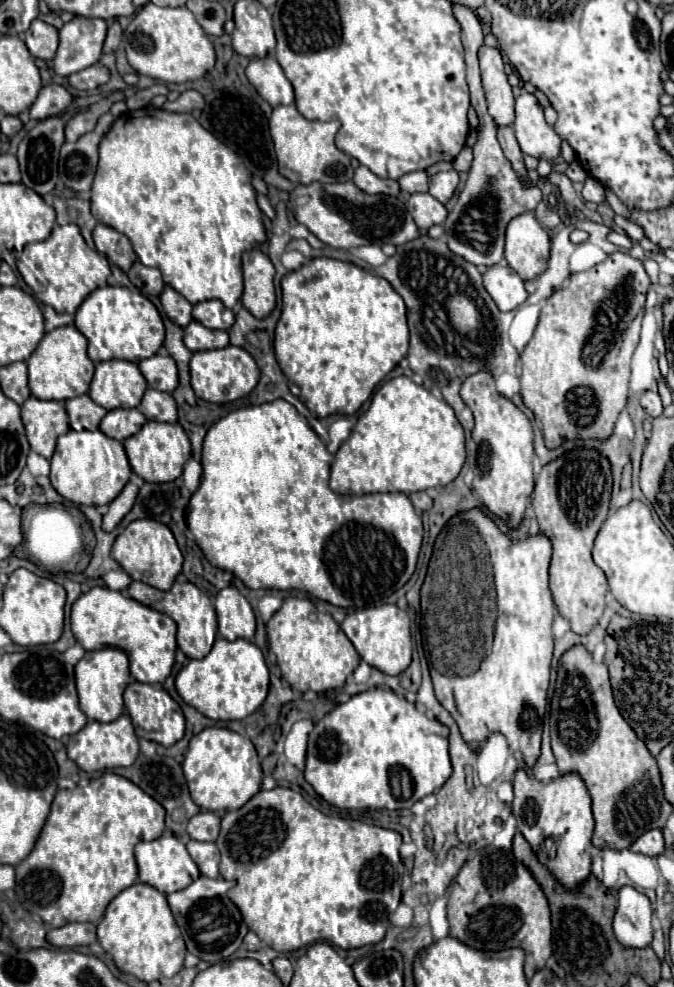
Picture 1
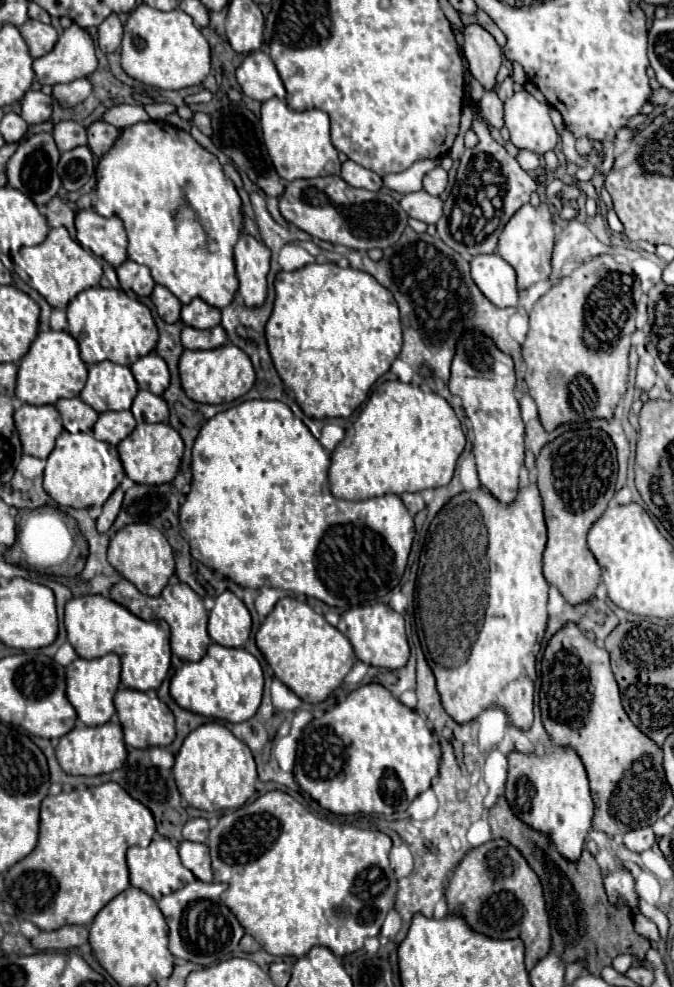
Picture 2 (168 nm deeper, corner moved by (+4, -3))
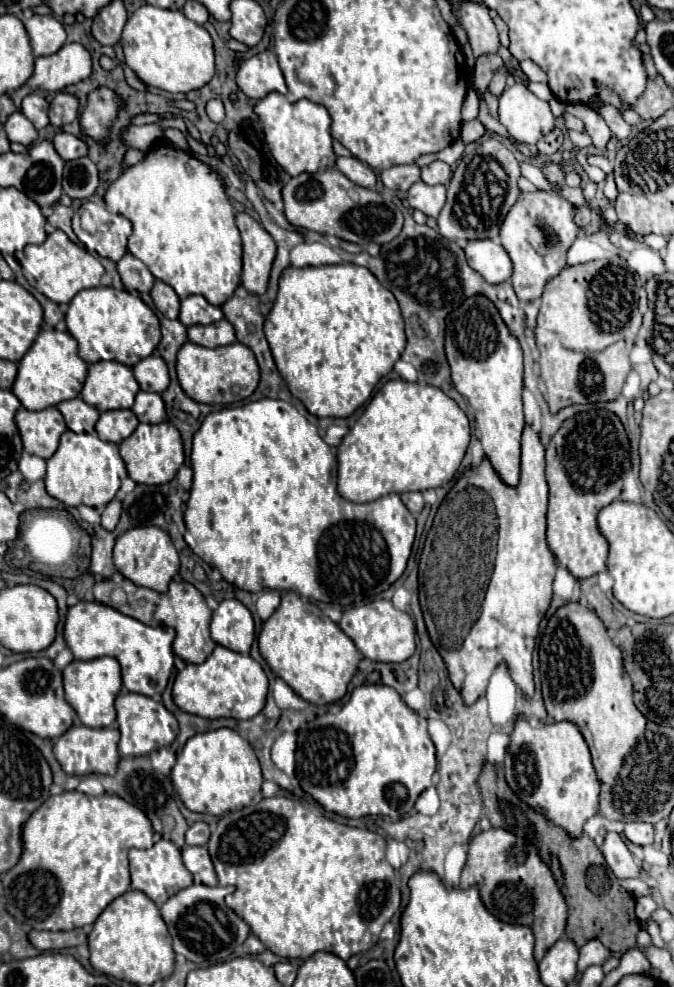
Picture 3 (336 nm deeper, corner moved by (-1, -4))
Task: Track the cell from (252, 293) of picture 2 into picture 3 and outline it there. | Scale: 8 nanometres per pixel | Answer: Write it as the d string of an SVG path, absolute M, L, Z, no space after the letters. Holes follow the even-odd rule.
M246 212L236 214L236 226L242 236L244 248L244 270L242 284L252 294L264 294L270 278L276 244L268 232Z

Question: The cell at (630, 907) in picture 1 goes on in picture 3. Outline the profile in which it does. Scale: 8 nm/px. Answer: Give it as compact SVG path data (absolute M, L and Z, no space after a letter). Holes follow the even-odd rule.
M606 832L604 844L600 850L602 850L608 866L612 868L612 872L616 872L618 878L640 876L640 866L618 832Z

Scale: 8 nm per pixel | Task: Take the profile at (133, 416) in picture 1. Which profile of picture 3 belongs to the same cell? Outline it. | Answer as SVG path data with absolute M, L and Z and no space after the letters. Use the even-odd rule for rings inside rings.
M108 410L100 414L100 420L96 422L96 432L102 440L120 444L136 430L136 426L138 418L132 410Z

